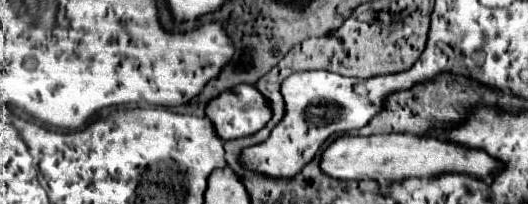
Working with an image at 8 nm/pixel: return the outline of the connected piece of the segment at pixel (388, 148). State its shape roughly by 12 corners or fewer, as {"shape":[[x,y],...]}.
{"shape":[[407,134],[339,136],[321,154],[335,180],[405,180],[503,164],[483,150]]}

